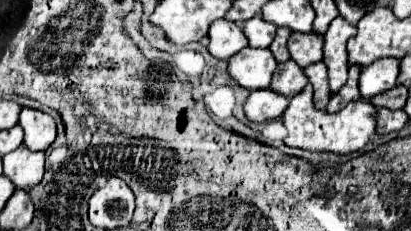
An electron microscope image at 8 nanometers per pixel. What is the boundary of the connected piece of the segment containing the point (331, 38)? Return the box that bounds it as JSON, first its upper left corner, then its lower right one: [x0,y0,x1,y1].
[324,16,356,94]

